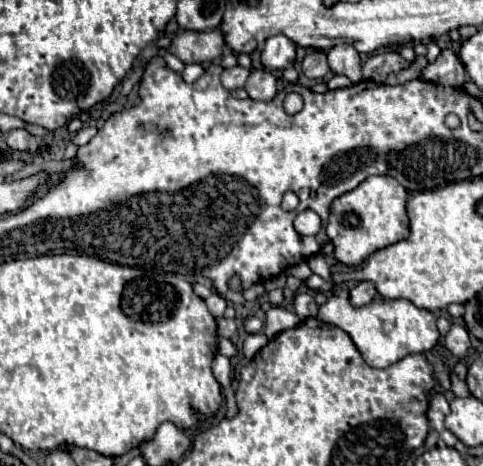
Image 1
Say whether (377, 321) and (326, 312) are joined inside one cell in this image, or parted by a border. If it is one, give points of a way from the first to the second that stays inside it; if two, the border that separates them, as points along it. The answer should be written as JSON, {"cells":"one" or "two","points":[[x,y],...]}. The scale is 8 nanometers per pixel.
{"cells":"one","points":[[351,328]]}

